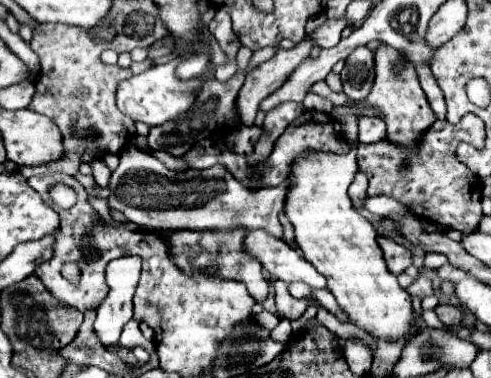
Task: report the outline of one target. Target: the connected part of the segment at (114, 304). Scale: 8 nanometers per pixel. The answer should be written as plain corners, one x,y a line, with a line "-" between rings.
122,256
112,260
106,268
106,282
110,292
96,310
94,330
106,348
118,344
124,324
132,318
132,296
140,278
142,260
138,256

